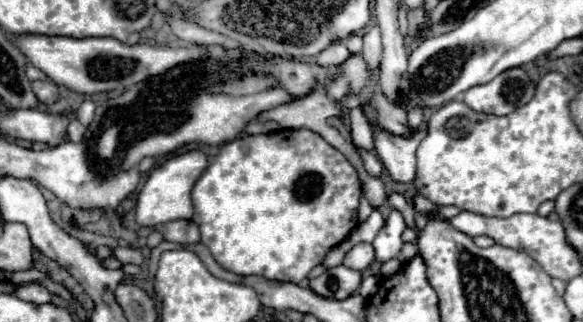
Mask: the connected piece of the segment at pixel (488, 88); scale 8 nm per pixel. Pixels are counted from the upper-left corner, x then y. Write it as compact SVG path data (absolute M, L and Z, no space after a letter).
M522 67L508 69L494 77L486 85L476 85L464 93L464 103L478 113L508 115L510 111L526 105L534 97L534 85L530 83Z

